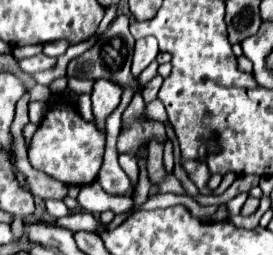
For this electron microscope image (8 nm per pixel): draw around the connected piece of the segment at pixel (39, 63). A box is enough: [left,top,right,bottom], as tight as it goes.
[18,54,56,74]

